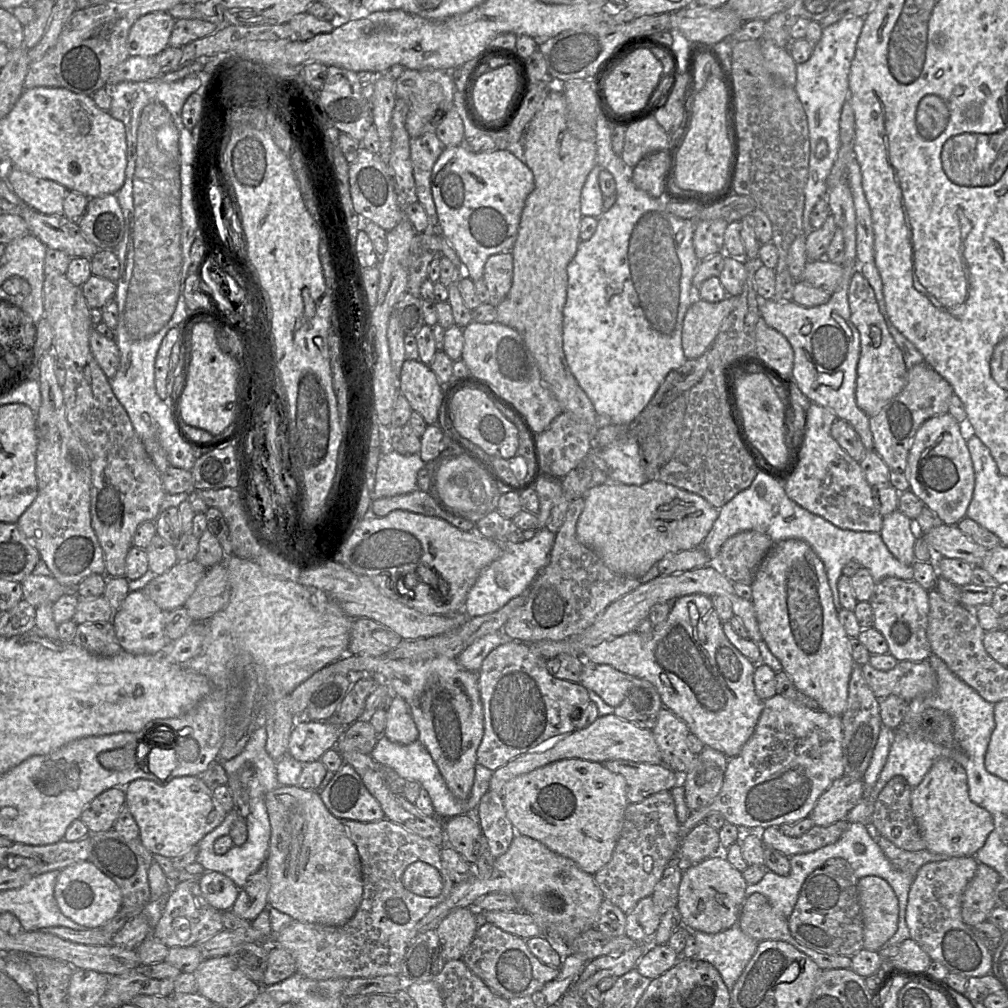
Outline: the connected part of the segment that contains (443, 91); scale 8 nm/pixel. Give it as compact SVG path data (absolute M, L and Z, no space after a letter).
M407 69L395 81L396 98L409 101L409 111L405 127L410 138L435 132L438 123L448 110L456 107L459 94L451 77L451 71L443 70L413 70Z

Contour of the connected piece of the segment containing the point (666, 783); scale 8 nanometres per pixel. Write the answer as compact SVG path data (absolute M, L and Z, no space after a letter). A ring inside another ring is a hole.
M628 760L602 762L610 771L621 774L627 782L629 803L639 803L661 791L670 791L681 781L681 776L664 764Z

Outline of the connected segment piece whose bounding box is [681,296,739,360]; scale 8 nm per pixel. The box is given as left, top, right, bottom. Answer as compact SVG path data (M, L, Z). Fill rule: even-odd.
M727 296L718 303L694 299L682 327L682 348L686 359L702 356L719 333L726 317L739 305L739 296Z

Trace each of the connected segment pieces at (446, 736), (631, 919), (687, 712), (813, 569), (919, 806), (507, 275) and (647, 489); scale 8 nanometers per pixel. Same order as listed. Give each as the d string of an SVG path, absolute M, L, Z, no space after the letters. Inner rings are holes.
M345 654L311 675L289 695L289 711L295 721L302 718L302 712L320 685L336 674L348 675L352 678L352 684L364 676L369 676L376 683L386 684L394 695L402 697L409 705L418 729L417 740L431 755L449 790L461 800L470 796L475 779L477 750L484 734L484 712L477 672L465 669L456 658L446 656L409 660L388 658L387 654Z
M645 897L627 915L625 935L635 942L648 942L656 932L661 917L656 911L652 897Z
M700 593L689 594L675 599L667 618L653 626L651 635L641 635L637 631L630 632L585 649L581 657L594 664L610 665L630 677L649 681L658 691L664 707L682 719L690 733L696 735L705 746L731 758L741 751L753 735L764 701L755 692L754 672L757 664L745 657L729 641L722 624L709 596ZM690 602L695 604L699 613L696 628L691 622L688 607Z
M787 539L775 543L760 564L751 589L751 601L762 638L781 662L794 686L816 700L821 710L832 716L842 716L847 706L851 672L856 663L851 654L850 637L841 624L834 605L822 560L805 541Z
M950 758L937 760L922 782L912 789L911 808L925 840L927 850L948 858L974 856L985 844L988 835L994 829L991 814L986 809L975 804L969 797L965 769Z
M511 252L491 255L484 266L483 280L488 290L488 302L497 307L507 296L513 281Z
M648 479L642 485L607 481L589 487L576 523L580 543L595 551L617 575L641 578L665 556L700 547L719 515L701 496Z

